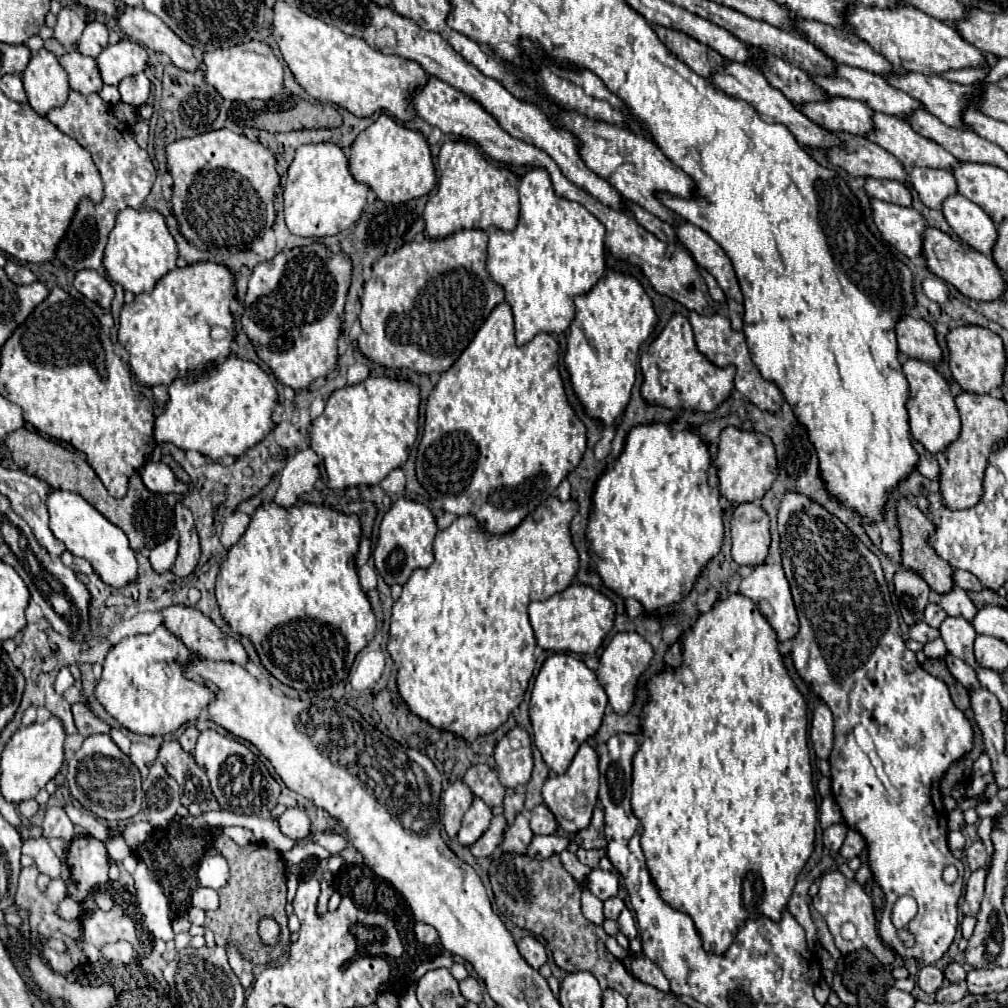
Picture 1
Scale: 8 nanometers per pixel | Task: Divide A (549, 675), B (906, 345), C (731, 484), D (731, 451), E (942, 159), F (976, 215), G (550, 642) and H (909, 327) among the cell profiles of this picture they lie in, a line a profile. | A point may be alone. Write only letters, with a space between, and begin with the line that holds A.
A
B H
C D
E
F
G

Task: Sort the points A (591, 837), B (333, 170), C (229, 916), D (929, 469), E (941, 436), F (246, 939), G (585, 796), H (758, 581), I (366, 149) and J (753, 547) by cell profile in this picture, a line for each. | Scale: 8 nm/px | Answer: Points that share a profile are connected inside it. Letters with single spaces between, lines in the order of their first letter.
A
B
C F
D
E
G
H
I
J

